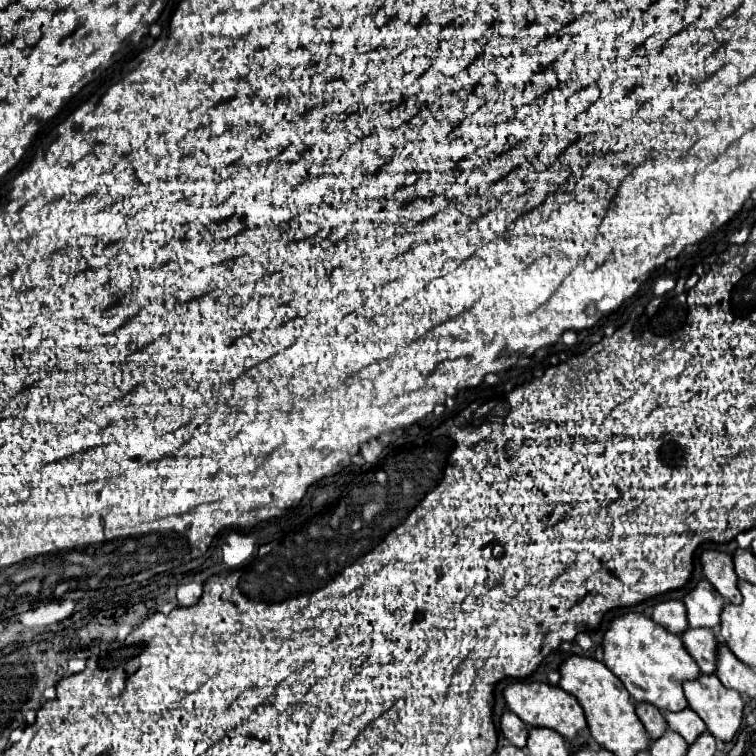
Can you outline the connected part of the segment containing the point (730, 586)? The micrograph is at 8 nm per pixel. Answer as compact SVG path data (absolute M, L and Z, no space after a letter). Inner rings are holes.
M703 551L701 555L703 563L703 573L707 581L729 601L737 603L741 601L741 593L737 589L737 573L733 569L733 559L727 553L721 551Z

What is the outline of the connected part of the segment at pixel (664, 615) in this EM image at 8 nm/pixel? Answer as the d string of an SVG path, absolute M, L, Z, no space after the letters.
M661 601L653 609L653 621L657 625L663 625L669 633L683 633L687 629L687 611L681 601Z

